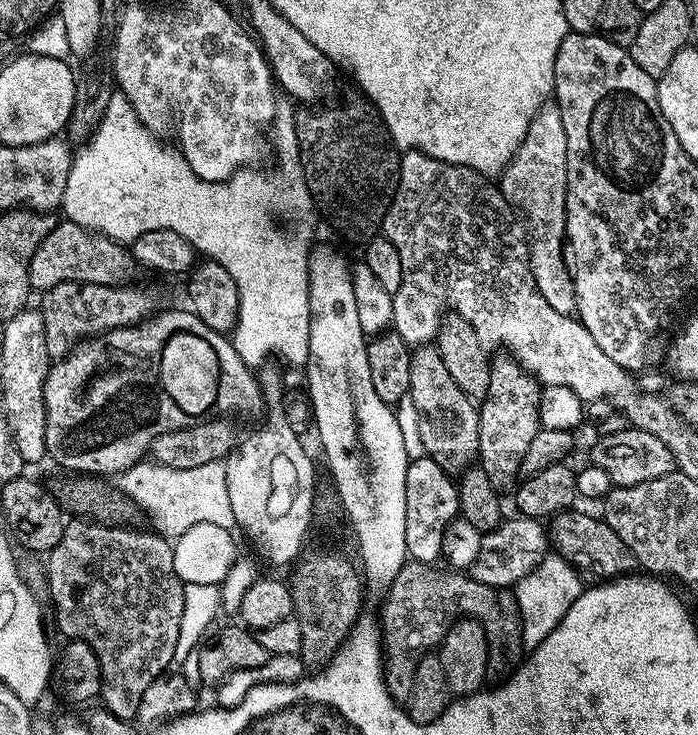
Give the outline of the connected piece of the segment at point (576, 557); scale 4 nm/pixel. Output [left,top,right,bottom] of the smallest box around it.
[549,511,638,578]

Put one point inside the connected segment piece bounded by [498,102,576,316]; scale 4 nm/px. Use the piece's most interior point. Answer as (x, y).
(536, 179)

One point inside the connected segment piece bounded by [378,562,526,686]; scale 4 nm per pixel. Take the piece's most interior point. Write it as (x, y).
(419, 608)

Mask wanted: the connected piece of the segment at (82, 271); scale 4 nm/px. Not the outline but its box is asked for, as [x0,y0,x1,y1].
[30,218,138,290]

